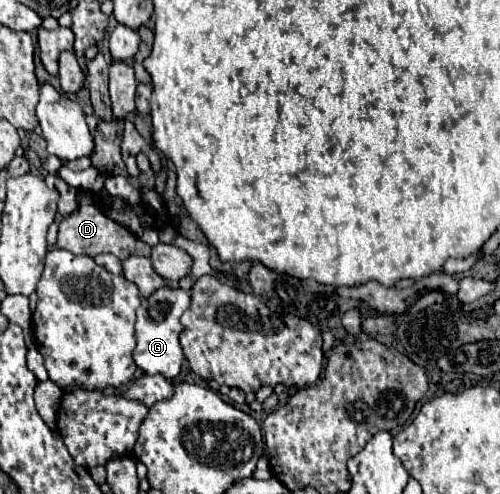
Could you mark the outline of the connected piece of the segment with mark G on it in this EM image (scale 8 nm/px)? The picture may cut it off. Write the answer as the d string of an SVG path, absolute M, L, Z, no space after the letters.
M159 288L149 298L141 300L141 306L137 310L137 322L135 322L137 346L133 350L133 360L135 366L141 368L145 374L149 376L161 374L169 380L173 380L179 374L183 362L183 350L179 344L179 334L183 326L179 318L189 308L189 302L191 302L189 292L181 288Z

